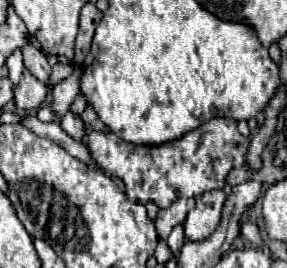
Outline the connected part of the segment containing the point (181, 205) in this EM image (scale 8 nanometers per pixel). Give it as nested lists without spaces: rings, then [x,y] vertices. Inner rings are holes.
[[[189,198],[176,199],[176,201],[172,203],[172,207],[162,209],[162,211],[158,213],[158,219],[156,219],[156,231],[158,231],[158,237],[160,237],[160,239],[166,239],[166,237],[170,235],[172,227],[178,225],[178,223],[184,223],[188,211],[194,207],[195,199]]]

